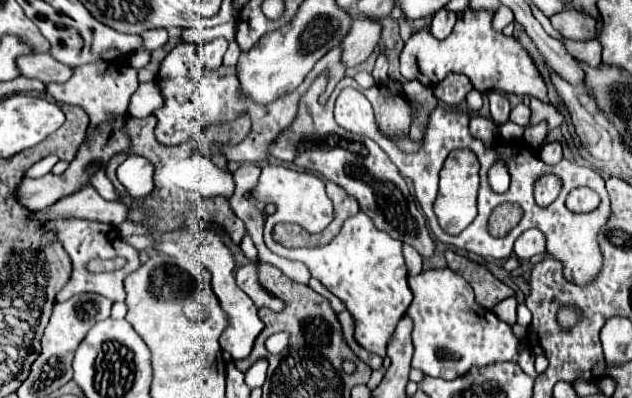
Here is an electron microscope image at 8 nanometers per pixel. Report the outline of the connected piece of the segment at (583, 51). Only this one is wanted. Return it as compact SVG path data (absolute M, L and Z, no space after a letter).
M564 39L562 41L566 51L580 59L580 61L586 61L588 65L600 65L600 57L602 57L602 45L600 41L596 39L588 39L588 41L572 41L572 39Z

